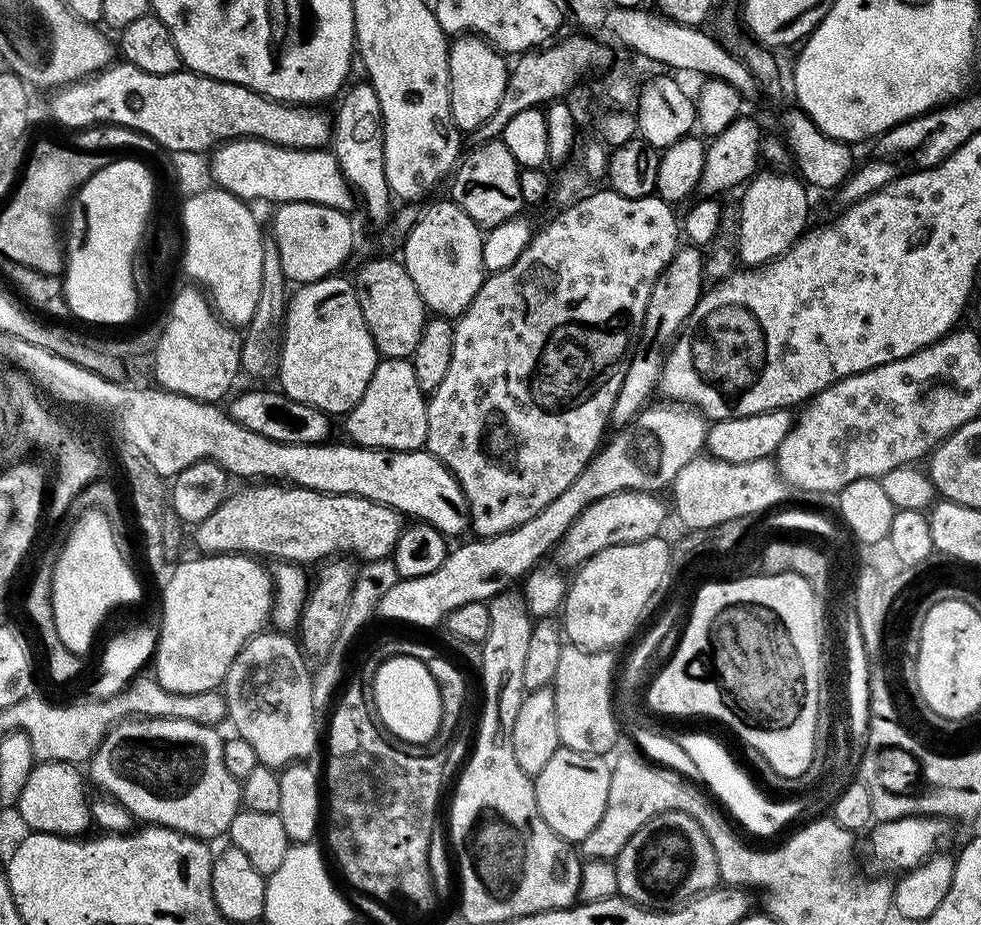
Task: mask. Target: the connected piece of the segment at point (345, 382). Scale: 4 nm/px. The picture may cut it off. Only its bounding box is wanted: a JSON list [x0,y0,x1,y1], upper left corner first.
[278,274,382,418]

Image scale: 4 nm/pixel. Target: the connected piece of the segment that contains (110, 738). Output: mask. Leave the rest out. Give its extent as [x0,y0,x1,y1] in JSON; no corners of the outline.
[86,718,242,842]

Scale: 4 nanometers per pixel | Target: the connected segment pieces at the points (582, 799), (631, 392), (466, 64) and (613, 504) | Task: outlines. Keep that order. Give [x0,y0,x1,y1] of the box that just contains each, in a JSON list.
[[534,746,612,842],[611,245,706,429],[448,34,510,133],[558,492,670,566]]

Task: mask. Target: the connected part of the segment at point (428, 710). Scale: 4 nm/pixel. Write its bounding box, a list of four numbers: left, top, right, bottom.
[371,656,442,746]

